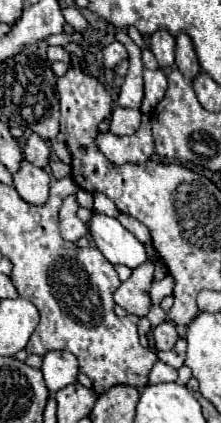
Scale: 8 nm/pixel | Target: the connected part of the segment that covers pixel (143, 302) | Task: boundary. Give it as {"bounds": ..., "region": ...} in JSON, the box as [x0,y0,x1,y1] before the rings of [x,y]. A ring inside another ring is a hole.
{"bounds":[114,262,154,316],"region":[[[144,262],[142,266],[134,268],[132,276],[120,284],[114,294],[114,302],[122,306],[128,314],[134,316],[148,316],[152,302],[150,302],[150,286],[152,286],[152,272],[154,264]]]}

